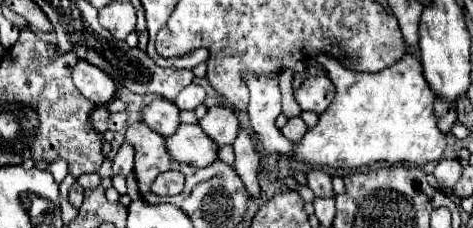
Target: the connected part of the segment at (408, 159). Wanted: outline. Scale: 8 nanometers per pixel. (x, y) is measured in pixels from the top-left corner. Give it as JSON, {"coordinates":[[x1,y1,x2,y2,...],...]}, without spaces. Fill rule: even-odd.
{"coordinates":[[406,53,402,61,380,73,354,73,328,55,316,55,314,59,326,67,328,77,336,87,336,95,330,107,320,115,316,127,308,129,298,145,288,141,274,125,282,112,278,75,246,75,250,89,250,127,264,153,286,155,290,161,302,161,318,169,332,167,348,171,370,167,374,163,424,167,442,157,446,135,436,127,436,117,432,115,434,93,424,79,422,63,414,55]]}

